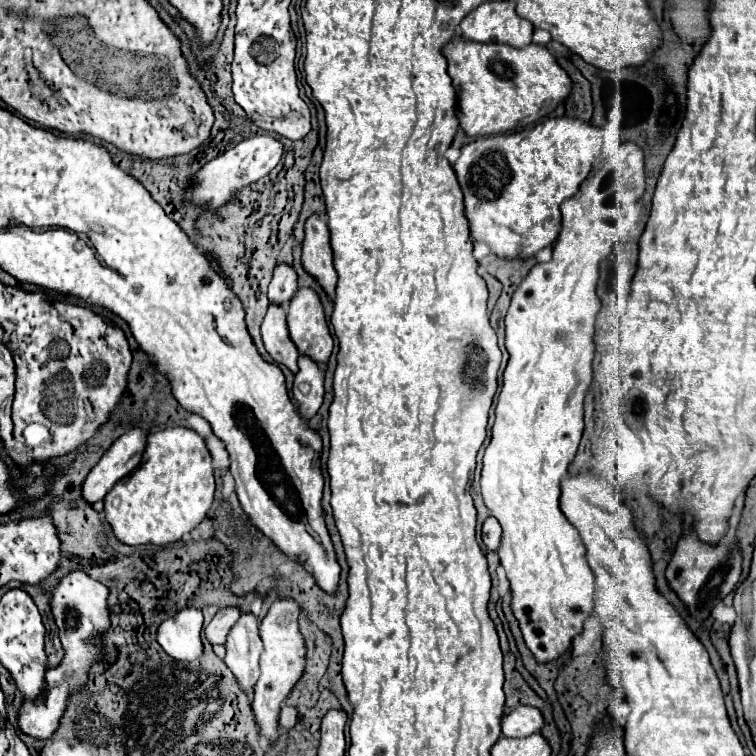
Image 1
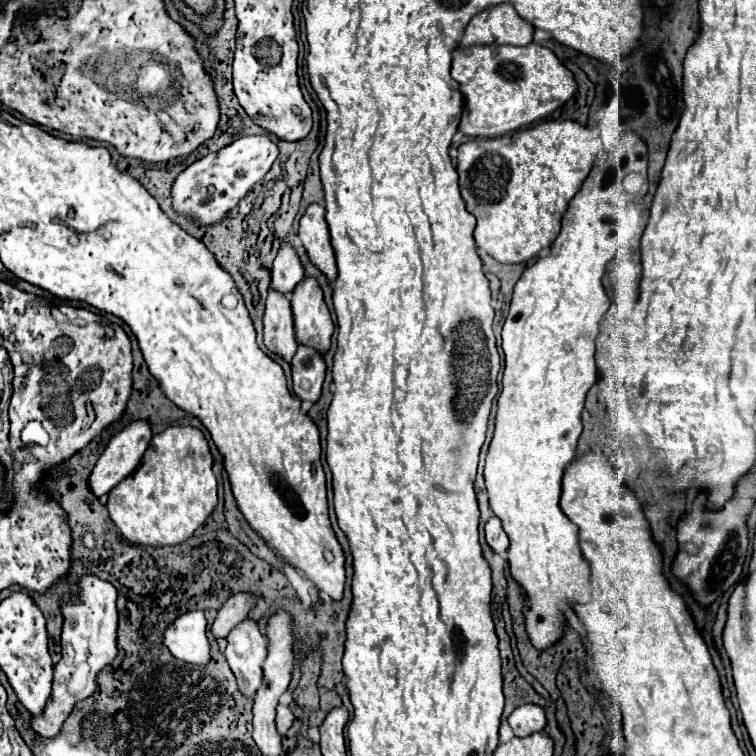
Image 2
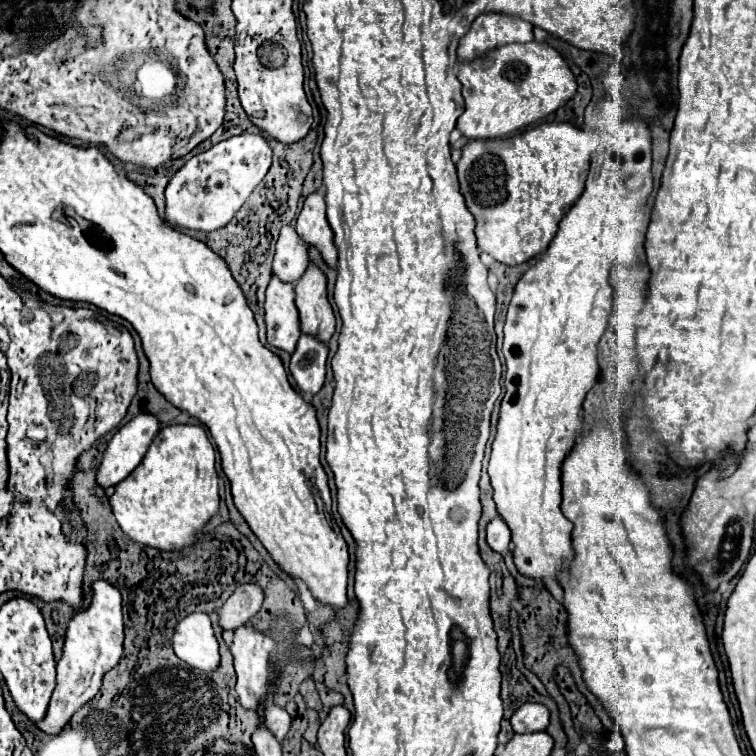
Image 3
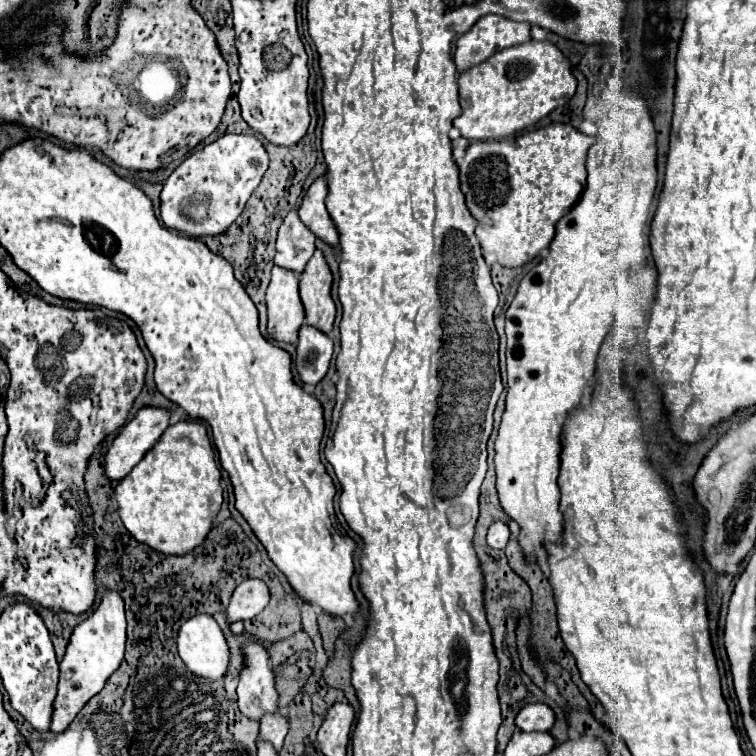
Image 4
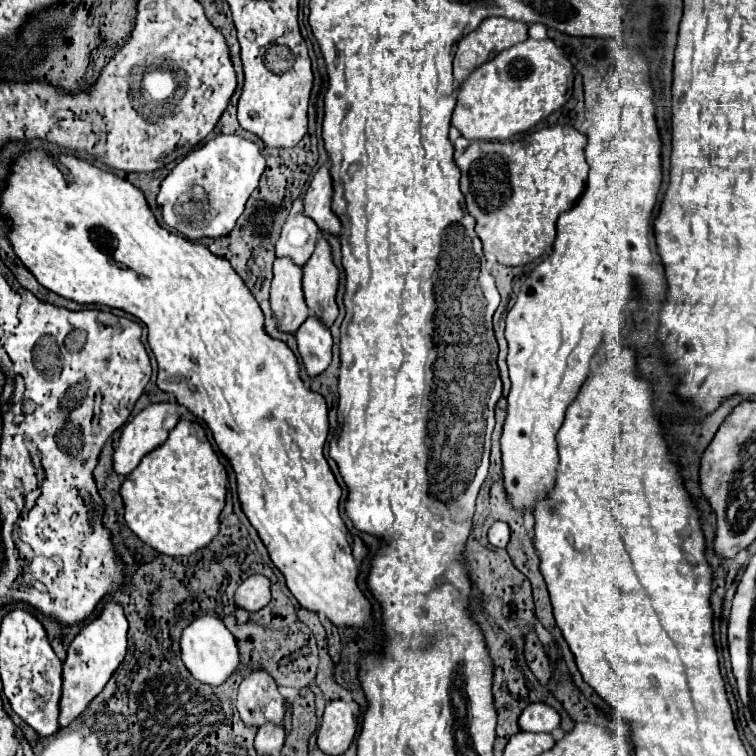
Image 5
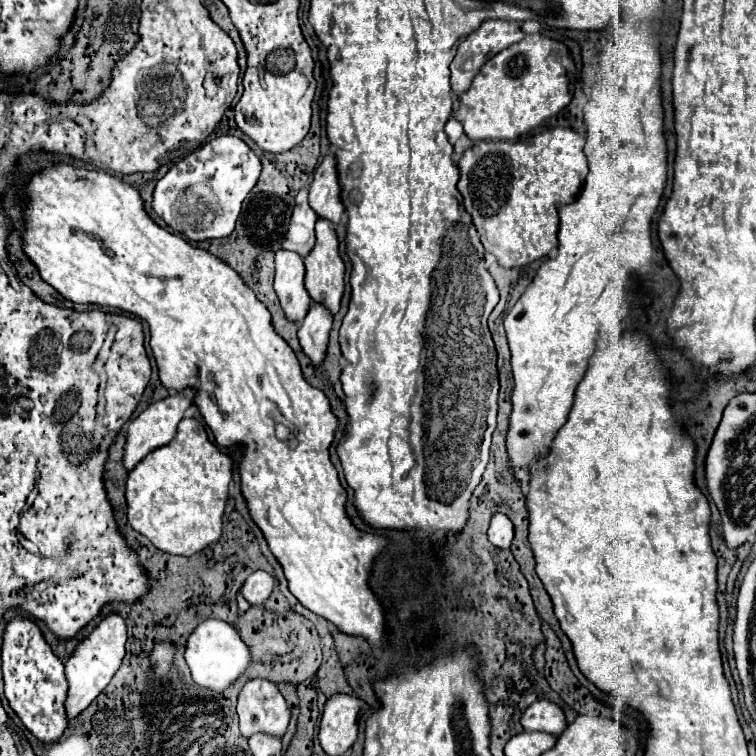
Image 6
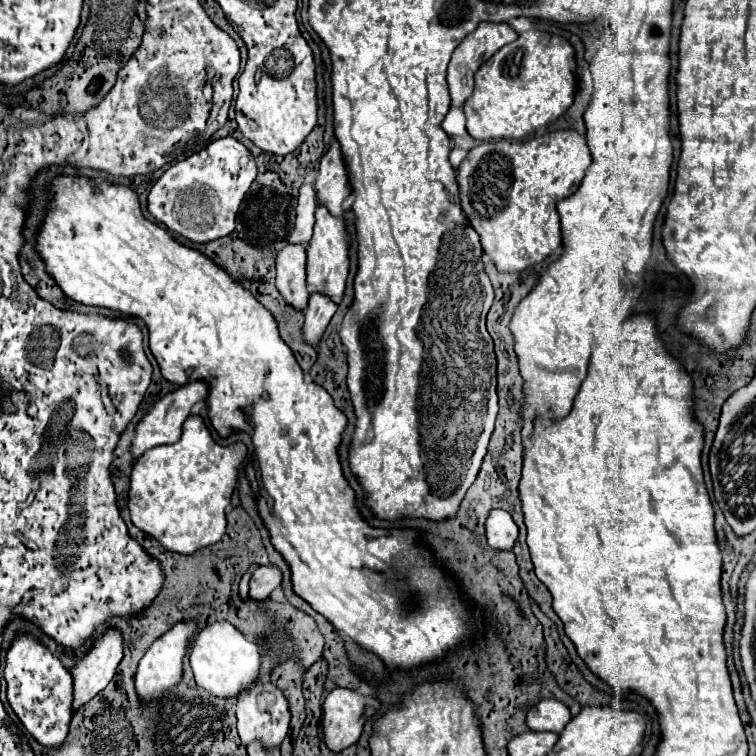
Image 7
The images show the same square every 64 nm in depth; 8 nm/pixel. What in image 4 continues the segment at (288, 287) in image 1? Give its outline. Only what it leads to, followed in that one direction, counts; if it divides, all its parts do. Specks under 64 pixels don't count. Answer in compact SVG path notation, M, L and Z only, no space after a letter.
M292 210L280 226L274 264L280 268L288 268L290 272L302 274L310 256L314 254L314 242L314 234L300 222L298 212Z

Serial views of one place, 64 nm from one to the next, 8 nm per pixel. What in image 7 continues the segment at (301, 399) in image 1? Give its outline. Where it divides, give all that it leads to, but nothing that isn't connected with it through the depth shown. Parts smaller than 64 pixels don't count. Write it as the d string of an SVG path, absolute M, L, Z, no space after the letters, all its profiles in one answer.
M316 292L310 296L308 308L304 310L306 322L304 322L304 328L302 328L302 336L304 336L304 342L308 346L312 346L314 350L318 348L322 334L324 334L326 326L330 324L334 312L336 312L336 304L330 298L320 296Z

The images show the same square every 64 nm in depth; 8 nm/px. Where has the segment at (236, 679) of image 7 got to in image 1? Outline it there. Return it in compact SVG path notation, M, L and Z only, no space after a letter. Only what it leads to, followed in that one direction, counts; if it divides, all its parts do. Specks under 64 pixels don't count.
M184 608L164 620L156 632L156 640L166 654L176 660L190 662L202 656L202 612L198 608Z

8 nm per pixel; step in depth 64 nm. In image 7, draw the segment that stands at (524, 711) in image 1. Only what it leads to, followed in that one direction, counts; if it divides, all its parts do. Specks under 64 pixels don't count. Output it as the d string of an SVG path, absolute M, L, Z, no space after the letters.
M540 700L526 714L526 724L530 730L548 730L560 734L570 722L570 710L558 700Z

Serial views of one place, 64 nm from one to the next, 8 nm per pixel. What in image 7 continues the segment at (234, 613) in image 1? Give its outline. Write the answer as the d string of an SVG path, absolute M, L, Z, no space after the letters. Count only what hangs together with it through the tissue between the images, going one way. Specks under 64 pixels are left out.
M260 566L250 576L250 592L248 596L256 602L266 600L274 588L278 588L282 582L282 574L274 566Z

